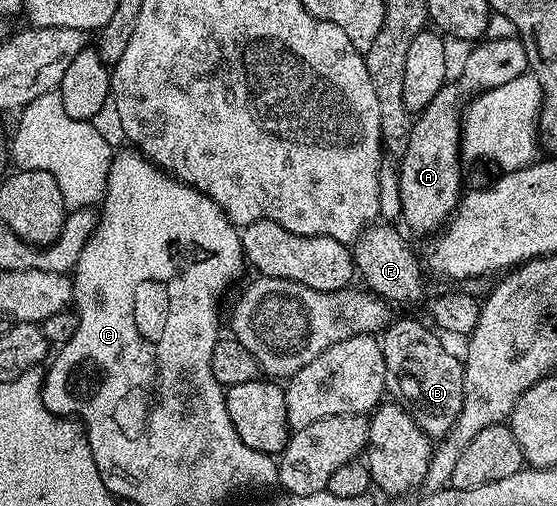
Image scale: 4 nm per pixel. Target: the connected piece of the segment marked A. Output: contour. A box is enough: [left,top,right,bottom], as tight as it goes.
[398,36,529,235]

